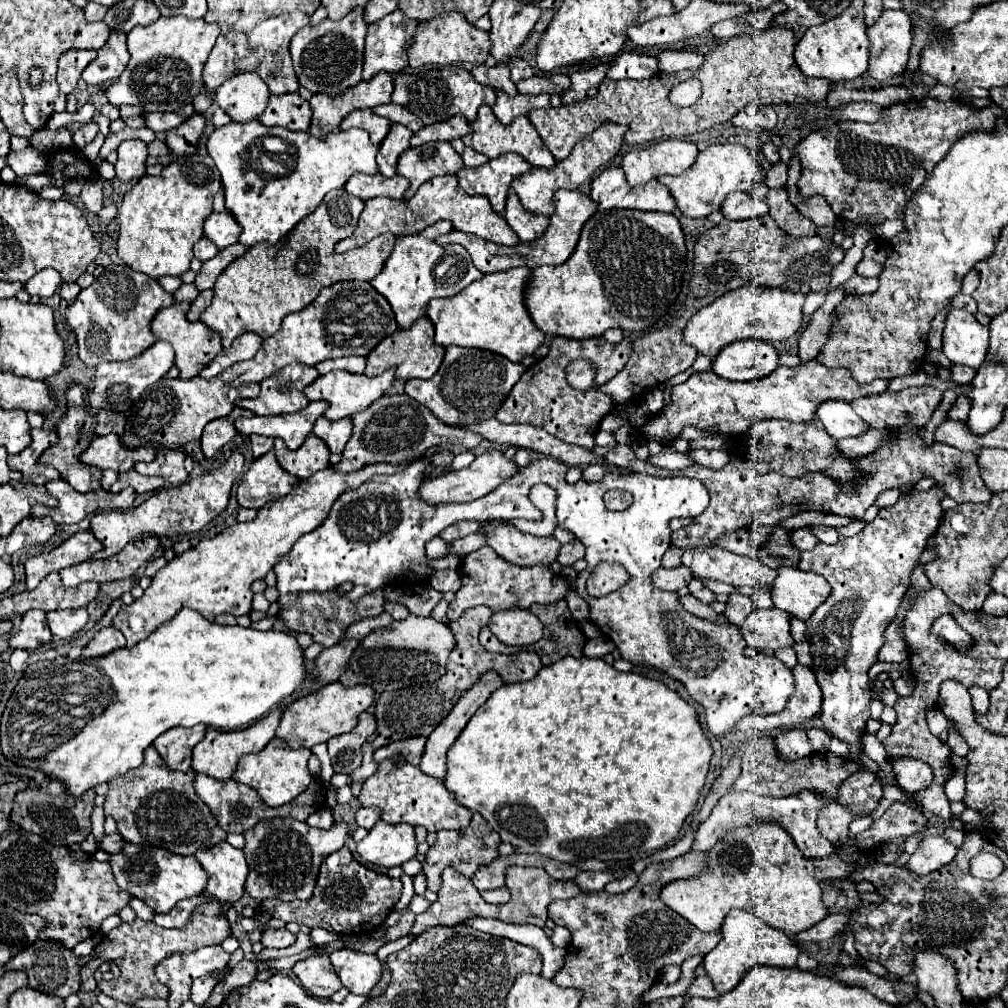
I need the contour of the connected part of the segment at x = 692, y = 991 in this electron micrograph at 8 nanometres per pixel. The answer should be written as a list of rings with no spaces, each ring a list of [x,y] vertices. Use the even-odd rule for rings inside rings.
[[[696,976],[694,982],[688,986],[688,990],[686,990],[684,996],[686,998],[694,998],[694,996],[700,996],[700,998],[716,998],[718,992],[714,990],[714,986],[712,986],[712,982],[710,982],[708,976]]]

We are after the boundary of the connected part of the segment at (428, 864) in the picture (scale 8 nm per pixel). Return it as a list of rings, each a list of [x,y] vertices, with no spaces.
[[[474,814],[472,822],[466,828],[462,828],[460,832],[458,830],[442,830],[442,832],[438,832],[436,844],[428,850],[426,860],[422,862],[428,890],[432,890],[432,892],[440,890],[442,870],[446,866],[456,866],[456,870],[460,874],[464,874],[464,876],[470,878],[476,868],[482,868],[482,866],[490,864],[490,858],[498,856],[498,850],[496,850],[498,844],[500,844],[500,836],[492,830],[492,826],[480,814]]]

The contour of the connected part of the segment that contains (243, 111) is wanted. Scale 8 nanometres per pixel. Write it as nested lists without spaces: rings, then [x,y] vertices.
[[[238,72],[216,88],[214,100],[234,122],[250,122],[266,108],[270,90],[258,72]]]

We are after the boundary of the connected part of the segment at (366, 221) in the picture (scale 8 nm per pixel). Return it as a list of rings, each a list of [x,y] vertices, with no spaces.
[[[440,176],[438,180],[428,180],[426,184],[422,184],[422,188],[414,194],[412,200],[390,200],[390,198],[368,200],[360,214],[360,222],[358,222],[354,234],[350,238],[338,242],[336,252],[348,252],[386,232],[390,232],[394,236],[418,234],[426,226],[430,226],[438,220],[450,220],[456,230],[466,232],[466,234],[476,234],[494,244],[516,246],[520,242],[518,236],[512,232],[512,228],[506,224],[506,220],[490,208],[490,202],[486,198],[468,196],[460,188],[452,188],[452,186],[454,186],[454,176]]]

